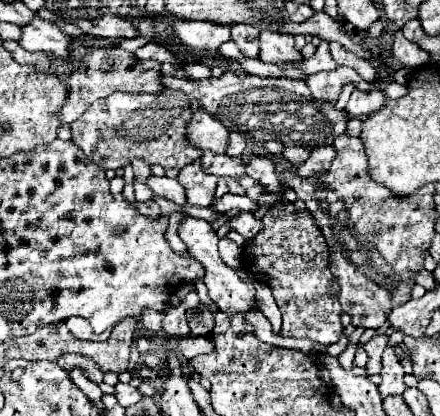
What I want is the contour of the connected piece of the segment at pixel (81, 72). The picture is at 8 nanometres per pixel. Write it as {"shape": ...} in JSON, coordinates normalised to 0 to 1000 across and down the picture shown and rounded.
{"shape":[[[227,113],[209,118],[195,137],[186,137],[182,161],[173,161],[159,185],[155,185],[155,233],[150,248],[132,267],[132,286],[141,296],[164,296],[173,291],[200,252],[214,243],[264,224],[264,219],[286,219],[286,224],[359,224],[368,219],[364,200],[364,151],[359,147],[318,147],[309,132],[273,118],[273,113]]]}

